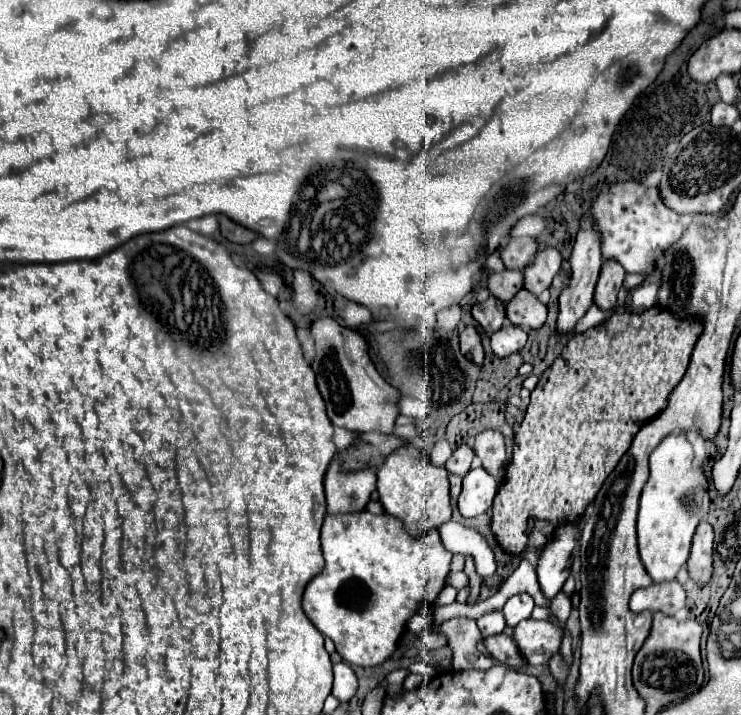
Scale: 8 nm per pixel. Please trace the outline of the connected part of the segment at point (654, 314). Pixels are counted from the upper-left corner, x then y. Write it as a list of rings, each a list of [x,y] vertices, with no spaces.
[[[657,306],[641,314],[613,314],[601,326],[575,334],[557,360],[543,372],[537,388],[531,392],[525,418],[513,430],[513,454],[505,466],[505,478],[501,480],[499,492],[493,500],[491,532],[501,550],[513,556],[527,552],[529,546],[541,550],[547,544],[541,550],[537,566],[539,586],[547,600],[553,600],[561,592],[563,582],[569,576],[569,556],[577,534],[575,522],[581,520],[585,508],[595,500],[605,478],[629,450],[631,440],[641,426],[667,408],[667,396],[681,382],[699,334],[699,322],[679,320]]]

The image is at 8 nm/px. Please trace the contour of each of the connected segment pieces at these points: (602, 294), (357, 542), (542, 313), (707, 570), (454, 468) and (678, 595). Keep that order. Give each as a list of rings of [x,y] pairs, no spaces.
[[[605,260],[599,280],[597,280],[597,288],[595,288],[595,304],[603,310],[603,312],[611,312],[615,302],[617,302],[617,292],[623,284],[625,278],[625,270],[621,268],[621,264],[617,264],[617,260]]]
[[[367,510],[339,516],[325,514],[321,528],[321,548],[325,556],[325,568],[307,584],[303,594],[303,612],[321,634],[335,642],[341,658],[355,666],[377,666],[395,652],[401,634],[407,630],[407,622],[419,614],[425,604],[435,604],[435,598],[445,588],[445,578],[449,574],[453,556],[443,546],[437,528],[431,528],[423,536],[411,536],[405,530],[403,520],[387,512],[375,516]]]
[[[523,288],[507,302],[507,318],[515,326],[527,326],[527,330],[541,328],[547,320],[547,306]]]
[[[701,522],[693,536],[691,554],[687,560],[687,570],[691,580],[707,582],[713,572],[713,528],[709,522]]]
[[[461,444],[461,446],[451,454],[451,458],[445,462],[447,472],[457,474],[457,476],[465,476],[465,472],[469,472],[469,468],[471,468],[473,456],[475,456],[473,450],[471,450],[467,444]]]
[[[661,582],[661,584],[651,584],[647,588],[639,588],[631,596],[631,610],[641,612],[641,610],[659,610],[667,616],[673,616],[677,610],[685,606],[685,590],[679,582]]]

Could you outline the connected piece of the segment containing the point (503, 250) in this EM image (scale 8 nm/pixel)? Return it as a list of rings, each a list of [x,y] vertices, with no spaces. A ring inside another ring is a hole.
[[[511,236],[509,242],[499,248],[499,254],[501,254],[505,268],[521,270],[533,260],[535,250],[537,250],[537,244],[533,238],[513,238]]]

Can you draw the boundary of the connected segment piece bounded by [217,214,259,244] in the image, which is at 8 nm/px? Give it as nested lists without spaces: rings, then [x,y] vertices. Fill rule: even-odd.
[[[223,214],[217,216],[217,220],[219,220],[221,234],[223,234],[229,242],[235,242],[235,244],[251,244],[255,238],[259,238],[257,232],[253,232],[253,230],[249,230],[249,228],[245,228],[245,226],[237,224],[237,222],[233,222],[231,218],[227,218],[227,216],[223,216]]]

